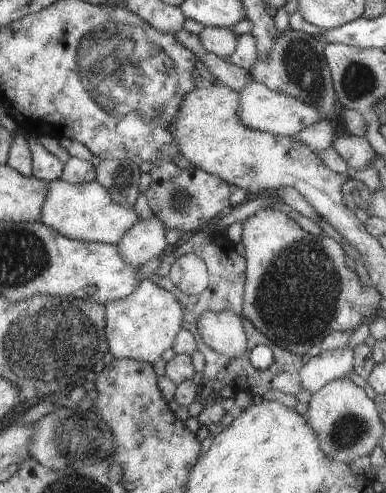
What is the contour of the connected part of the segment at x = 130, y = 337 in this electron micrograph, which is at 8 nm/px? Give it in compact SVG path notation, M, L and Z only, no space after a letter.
M143 279L129 297L109 301L106 306L106 330L110 340L110 351L115 359L135 359L153 364L165 350L174 346L178 334L183 330L182 305L171 291Z

